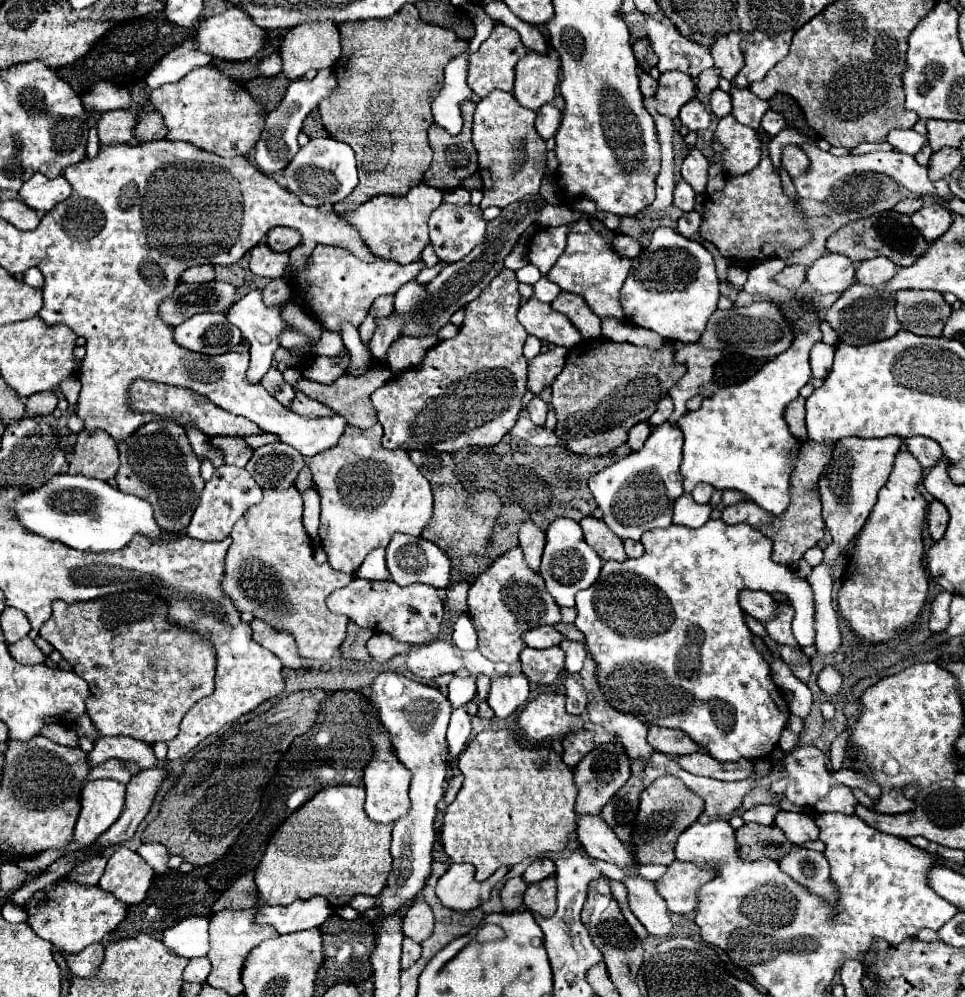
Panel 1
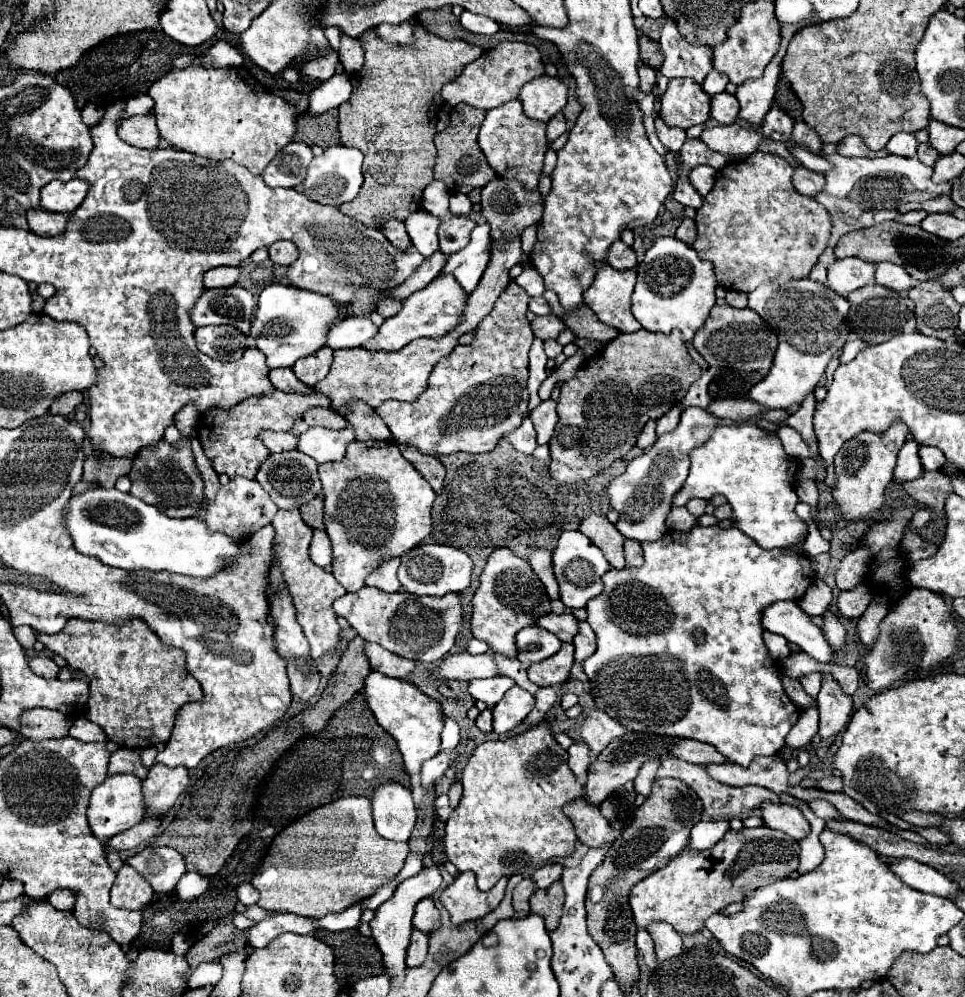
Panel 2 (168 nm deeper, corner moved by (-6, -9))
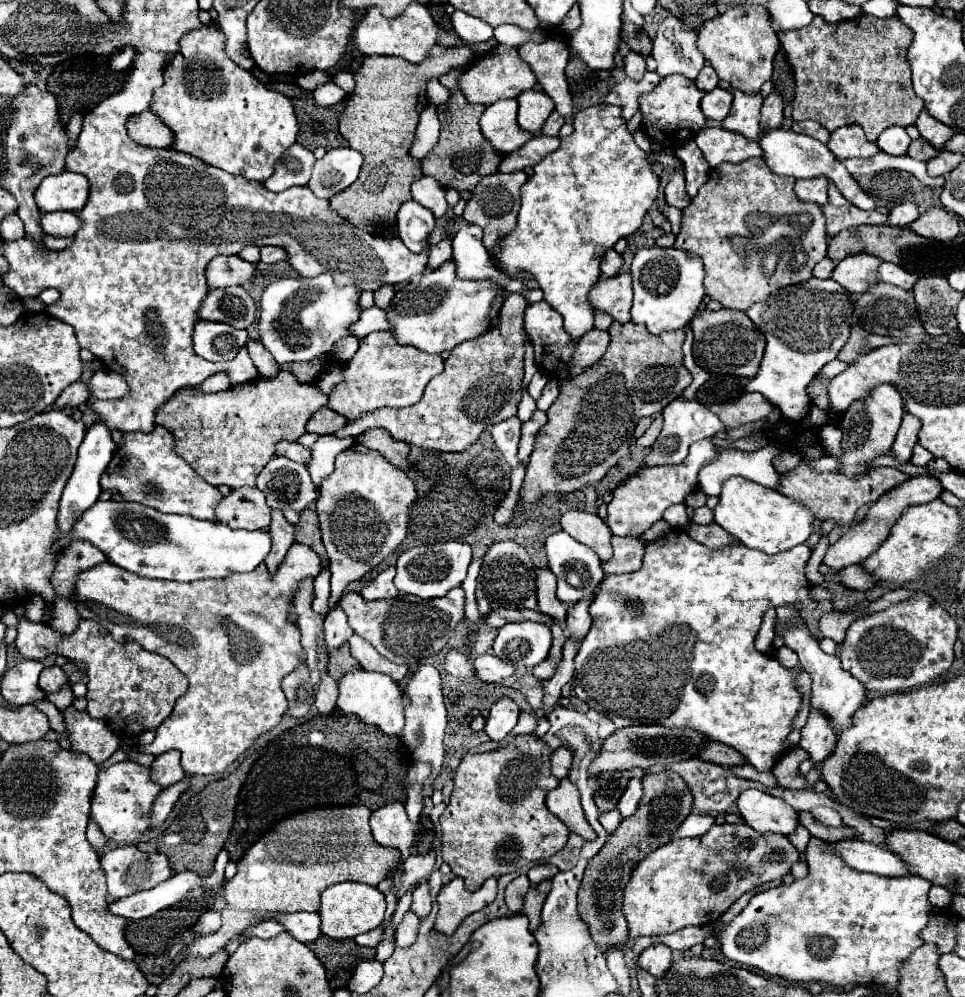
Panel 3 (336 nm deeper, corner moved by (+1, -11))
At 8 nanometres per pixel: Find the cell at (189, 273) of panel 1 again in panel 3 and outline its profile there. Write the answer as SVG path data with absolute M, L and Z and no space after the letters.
M218 255L208 263L206 279L210 289L244 285L256 273L256 265L240 259L238 255Z

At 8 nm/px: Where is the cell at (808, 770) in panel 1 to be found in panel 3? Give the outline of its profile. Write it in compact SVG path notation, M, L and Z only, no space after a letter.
M814 807L812 815L814 815L814 819L818 819L820 823L824 823L828 827L842 827L844 825L840 813L836 809L830 809L830 807Z

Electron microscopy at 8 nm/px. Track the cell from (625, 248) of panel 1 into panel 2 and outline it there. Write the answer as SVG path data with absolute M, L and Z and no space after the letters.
M615 241L609 247L607 263L615 269L635 269L637 267L637 255L633 247L627 247L623 241Z

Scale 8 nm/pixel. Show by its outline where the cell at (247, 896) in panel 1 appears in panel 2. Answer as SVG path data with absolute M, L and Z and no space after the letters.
M233 913L227 915L225 919L221 919L213 927L213 931L209 931L201 941L197 941L197 945L193 945L189 949L189 953L187 953L187 961L191 965L189 971L193 971L199 963L213 961L231 951L239 951L247 943L245 933L247 933L247 929L243 931L233 925Z

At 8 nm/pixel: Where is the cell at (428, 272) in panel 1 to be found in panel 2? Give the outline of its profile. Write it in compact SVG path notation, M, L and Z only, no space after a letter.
M487 223L477 225L471 233L469 245L461 249L461 253L449 257L443 267L443 273L453 275L467 293L471 293L477 287L489 263L489 229L491 227Z

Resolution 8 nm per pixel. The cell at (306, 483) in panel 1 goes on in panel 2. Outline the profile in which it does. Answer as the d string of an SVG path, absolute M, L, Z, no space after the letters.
M315 497L309 503L301 505L301 515L305 521L309 521L309 525L313 529L323 529L323 499Z

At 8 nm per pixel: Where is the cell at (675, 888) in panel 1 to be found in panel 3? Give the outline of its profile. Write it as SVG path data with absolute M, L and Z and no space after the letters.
M714 825L708 833L694 839L676 839L658 849L654 849L646 859L642 859L628 885L624 887L622 911L628 921L628 947L632 947L636 937L642 935L664 935L674 933L686 925L710 925L748 889L754 889L762 883L778 881L790 867L798 861L798 849L790 843L786 835L776 833L758 833L750 825Z

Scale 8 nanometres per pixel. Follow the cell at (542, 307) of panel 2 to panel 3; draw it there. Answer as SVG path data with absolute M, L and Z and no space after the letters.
M546 301L526 307L524 331L534 347L534 361L548 377L556 377L560 371L568 371L572 363L578 339L572 339L564 331L564 321Z

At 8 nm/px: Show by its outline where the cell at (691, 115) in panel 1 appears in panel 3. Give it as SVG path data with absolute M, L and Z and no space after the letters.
M682 167L674 169L672 179L666 185L664 193L666 193L666 203L670 207L676 207L676 209L686 209L688 207L690 197L686 195L686 189L684 189L684 169Z

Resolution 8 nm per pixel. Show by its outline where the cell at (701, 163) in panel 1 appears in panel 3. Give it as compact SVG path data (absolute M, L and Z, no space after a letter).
M694 139L690 143L678 147L676 155L684 161L684 177L686 177L686 193L690 197L696 197L698 189L708 181L708 163L702 159L702 153L698 151Z

